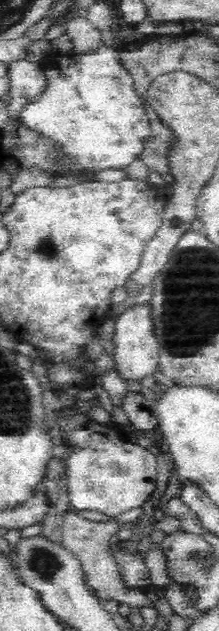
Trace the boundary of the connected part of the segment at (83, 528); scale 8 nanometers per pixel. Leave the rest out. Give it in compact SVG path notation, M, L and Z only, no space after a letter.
M67 512L64 517L63 542L61 545L72 558L78 560L78 566L80 566L78 572L82 575L85 587L91 590L92 596L96 597L96 600L103 603L114 599L118 602L127 603L135 609L142 606L154 607L154 601L148 599L145 590L140 588L126 589L118 570L118 563L109 549L110 537L120 527L124 526L126 525L118 525L115 521L91 522L88 519L83 519L77 512Z

